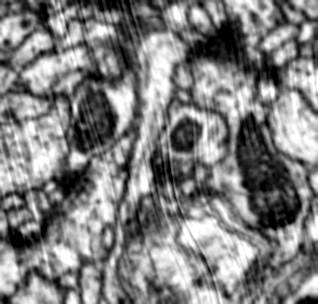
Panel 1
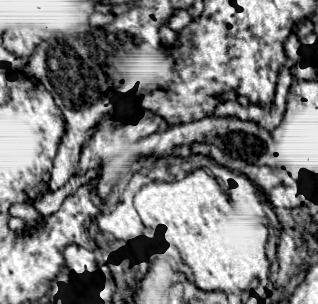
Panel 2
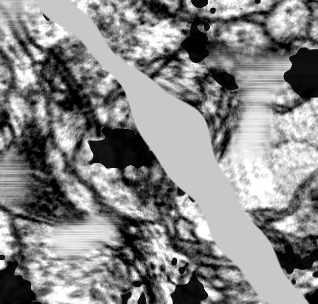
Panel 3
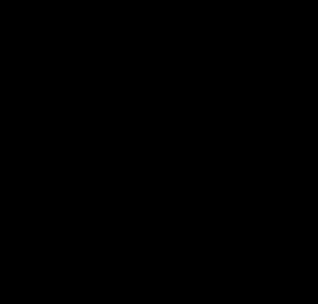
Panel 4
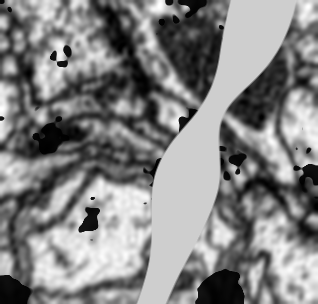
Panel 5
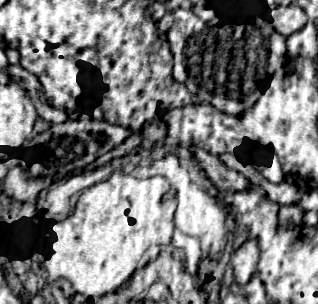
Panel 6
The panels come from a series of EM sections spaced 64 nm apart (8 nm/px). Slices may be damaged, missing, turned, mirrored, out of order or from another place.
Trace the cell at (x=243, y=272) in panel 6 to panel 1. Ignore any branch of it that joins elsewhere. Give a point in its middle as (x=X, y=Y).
(x=91, y=280)

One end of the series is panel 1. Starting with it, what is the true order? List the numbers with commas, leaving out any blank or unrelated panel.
1, 3, 5, 2, 6

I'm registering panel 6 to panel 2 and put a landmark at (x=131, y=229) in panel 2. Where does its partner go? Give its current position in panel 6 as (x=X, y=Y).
(x=187, y=221)

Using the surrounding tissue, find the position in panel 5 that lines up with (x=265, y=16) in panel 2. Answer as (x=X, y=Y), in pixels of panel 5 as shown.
(x=41, y=8)

